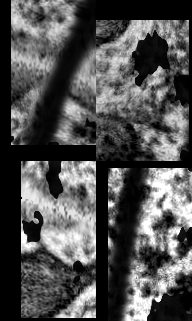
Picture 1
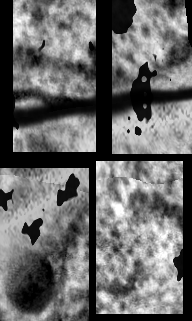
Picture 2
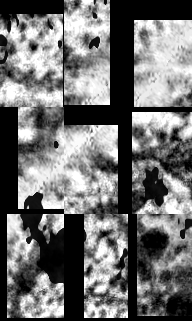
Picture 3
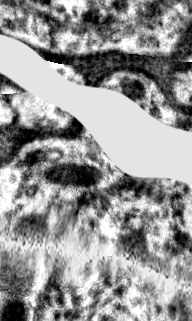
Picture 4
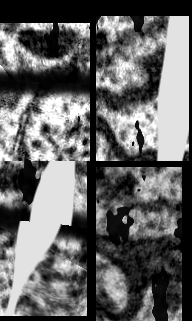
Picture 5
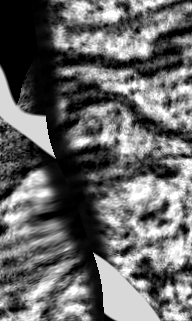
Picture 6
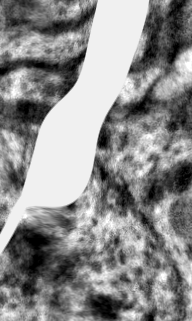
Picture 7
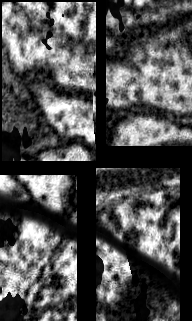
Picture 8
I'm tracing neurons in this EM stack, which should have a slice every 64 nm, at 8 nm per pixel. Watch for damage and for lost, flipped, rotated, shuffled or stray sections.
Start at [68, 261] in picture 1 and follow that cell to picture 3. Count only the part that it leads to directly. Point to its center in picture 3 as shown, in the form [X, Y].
[144, 125]

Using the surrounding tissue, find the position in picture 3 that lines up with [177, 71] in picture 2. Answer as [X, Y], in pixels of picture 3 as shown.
[3, 84]

